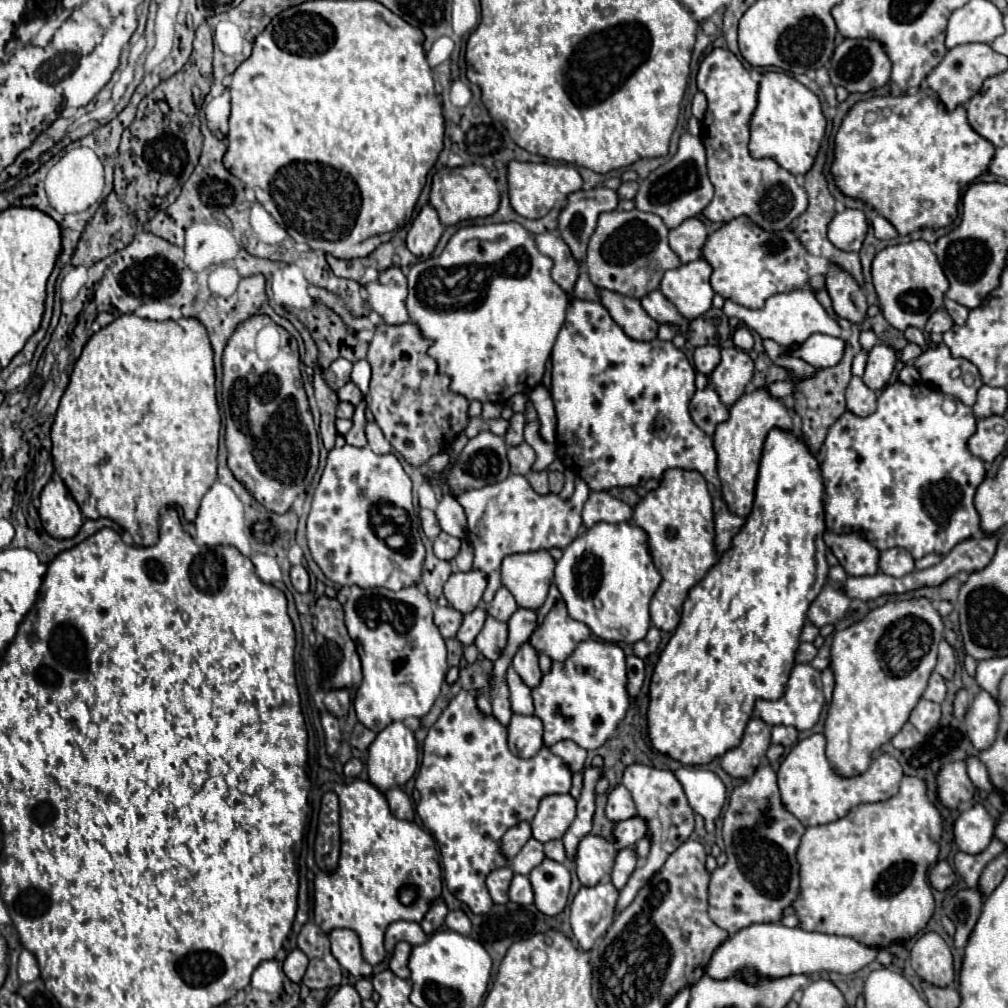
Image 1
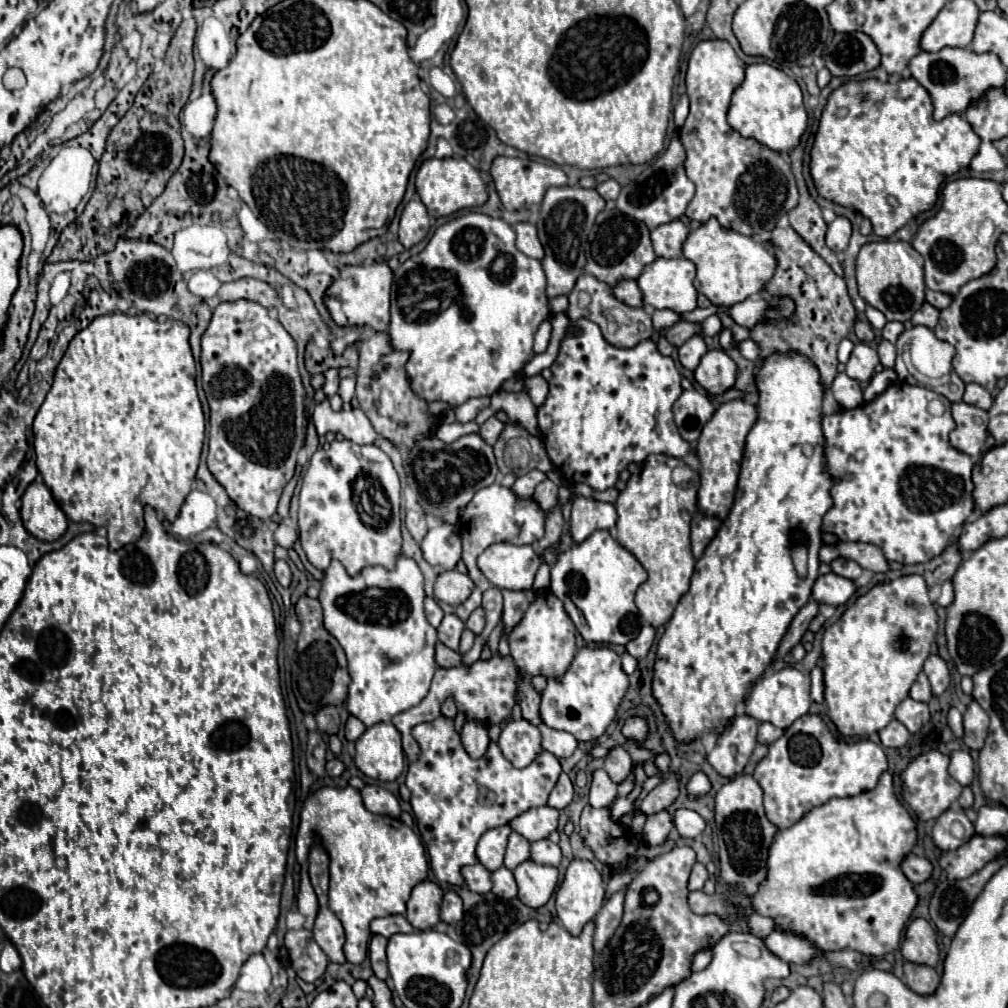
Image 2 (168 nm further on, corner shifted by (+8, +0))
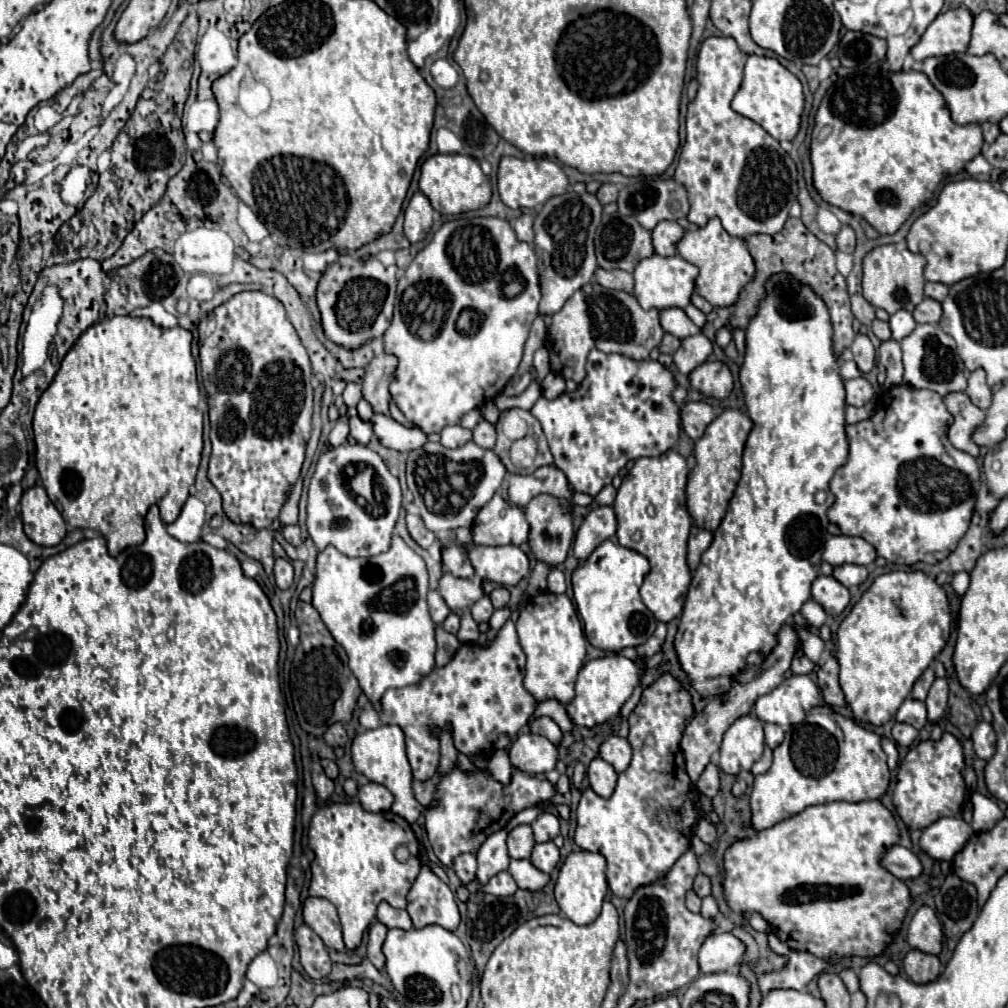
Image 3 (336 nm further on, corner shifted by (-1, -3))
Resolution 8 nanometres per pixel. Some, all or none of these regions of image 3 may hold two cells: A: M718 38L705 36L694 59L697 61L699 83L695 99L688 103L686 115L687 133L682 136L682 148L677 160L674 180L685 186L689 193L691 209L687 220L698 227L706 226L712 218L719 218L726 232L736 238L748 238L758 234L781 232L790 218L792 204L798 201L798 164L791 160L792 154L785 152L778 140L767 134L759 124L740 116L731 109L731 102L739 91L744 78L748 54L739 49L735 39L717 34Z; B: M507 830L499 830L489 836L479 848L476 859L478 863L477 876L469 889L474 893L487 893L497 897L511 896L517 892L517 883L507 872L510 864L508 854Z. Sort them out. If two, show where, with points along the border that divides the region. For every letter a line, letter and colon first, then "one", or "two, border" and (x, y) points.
A: one
B: two, border (506, 871), (499, 871), (483, 884), (476, 880)

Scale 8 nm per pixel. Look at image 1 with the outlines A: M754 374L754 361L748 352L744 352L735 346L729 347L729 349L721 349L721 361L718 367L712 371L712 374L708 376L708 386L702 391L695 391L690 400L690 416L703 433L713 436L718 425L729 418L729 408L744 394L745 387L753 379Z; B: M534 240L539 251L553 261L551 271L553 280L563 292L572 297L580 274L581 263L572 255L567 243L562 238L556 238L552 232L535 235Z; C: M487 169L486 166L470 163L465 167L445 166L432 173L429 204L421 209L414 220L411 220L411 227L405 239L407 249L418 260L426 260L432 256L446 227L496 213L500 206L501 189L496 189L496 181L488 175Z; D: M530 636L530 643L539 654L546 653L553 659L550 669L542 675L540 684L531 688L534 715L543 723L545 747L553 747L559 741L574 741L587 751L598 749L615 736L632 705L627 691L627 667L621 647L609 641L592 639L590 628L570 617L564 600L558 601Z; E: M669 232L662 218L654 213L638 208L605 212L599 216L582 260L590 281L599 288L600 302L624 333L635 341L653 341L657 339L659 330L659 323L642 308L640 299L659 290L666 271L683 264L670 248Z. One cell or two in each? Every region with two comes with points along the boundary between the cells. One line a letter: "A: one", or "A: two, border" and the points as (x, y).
A: two, border (708, 384), (718, 396), (728, 408)
B: one
C: two, border (429, 203), (437, 213), (437, 217), (444, 228)
D: two, border (589, 638), (585, 638), (564, 660), (553, 661)
E: two, border (599, 289), (613, 290), (639, 300)

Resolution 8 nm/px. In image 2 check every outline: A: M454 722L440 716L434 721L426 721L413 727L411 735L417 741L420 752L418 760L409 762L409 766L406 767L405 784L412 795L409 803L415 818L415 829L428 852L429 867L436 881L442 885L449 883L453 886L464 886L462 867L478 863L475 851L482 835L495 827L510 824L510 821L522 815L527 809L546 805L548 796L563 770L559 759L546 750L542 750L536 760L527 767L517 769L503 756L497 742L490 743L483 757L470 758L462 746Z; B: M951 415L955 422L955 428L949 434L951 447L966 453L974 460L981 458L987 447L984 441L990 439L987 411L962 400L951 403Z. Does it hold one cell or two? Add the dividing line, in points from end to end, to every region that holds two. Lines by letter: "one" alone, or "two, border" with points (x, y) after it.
A: one
B: one

